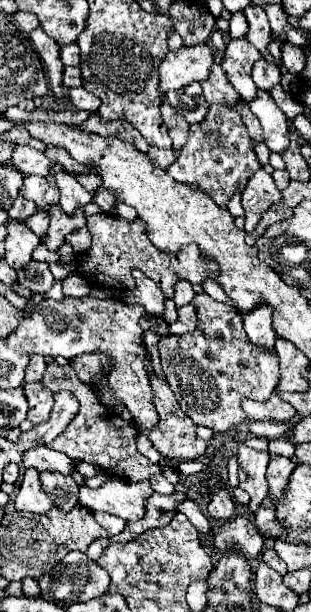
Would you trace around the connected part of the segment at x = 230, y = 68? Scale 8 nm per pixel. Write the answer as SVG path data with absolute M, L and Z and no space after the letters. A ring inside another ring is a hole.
M232 38L226 46L226 58L222 60L222 68L244 102L250 102L254 98L256 84L250 78L250 70L260 58L262 54L246 38Z

